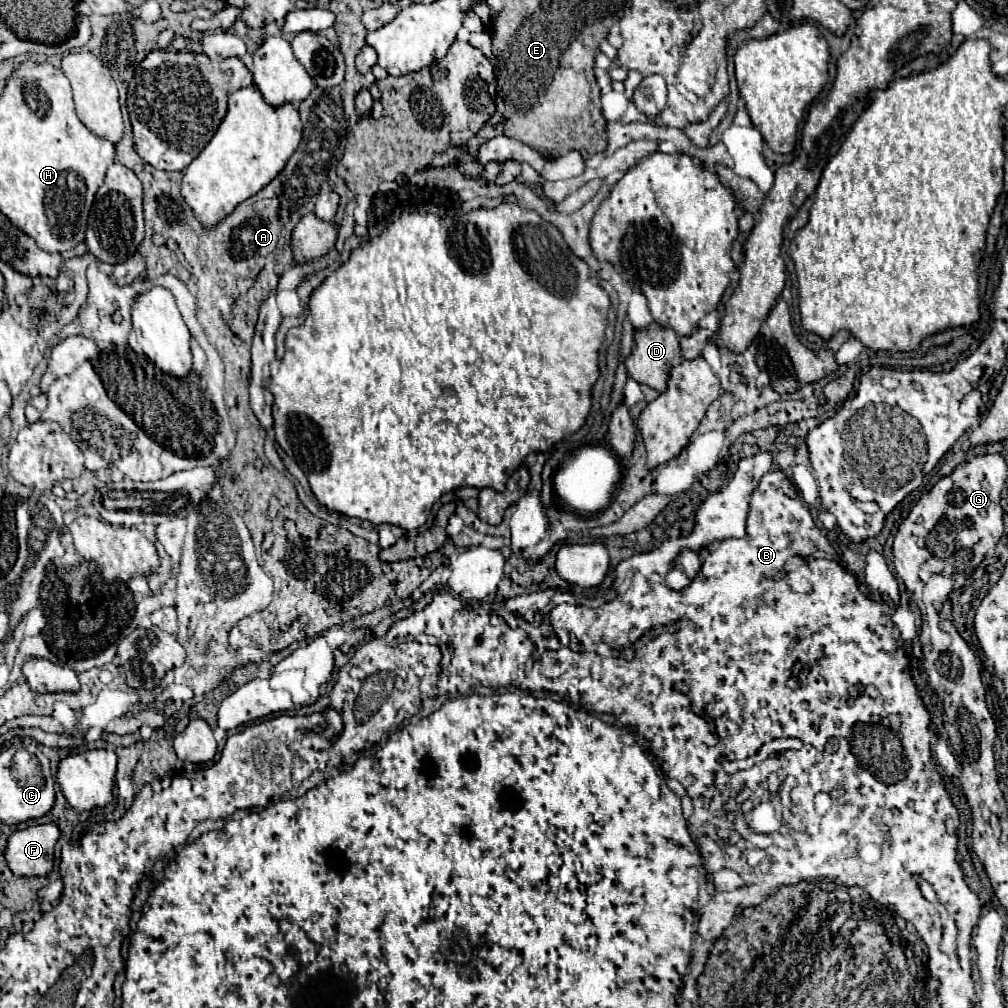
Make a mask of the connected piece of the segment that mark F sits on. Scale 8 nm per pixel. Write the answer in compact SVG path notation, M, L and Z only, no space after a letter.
M54 822L34 824L22 830L14 830L6 842L6 864L16 876L46 876L54 864L54 846L60 836L60 830Z

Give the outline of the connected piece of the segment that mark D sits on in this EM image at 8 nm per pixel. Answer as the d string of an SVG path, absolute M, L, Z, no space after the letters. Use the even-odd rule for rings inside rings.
M652 322L646 328L640 328L640 330L634 332L634 342L636 342L636 346L624 362L626 370L628 370L628 376L632 376L640 384L646 384L646 386L650 386L658 392L664 392L670 368L674 368L682 362L678 334L672 328L666 328L666 326L660 326L660 324Z

